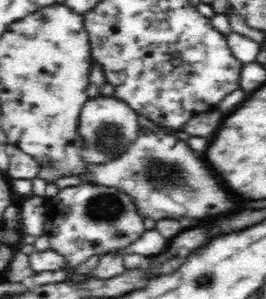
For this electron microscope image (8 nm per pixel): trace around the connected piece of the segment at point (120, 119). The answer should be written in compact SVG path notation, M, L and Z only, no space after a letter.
M110 96L89 98L81 108L78 133L82 135L80 155L88 163L102 164L120 156L138 136L138 115L128 103Z

